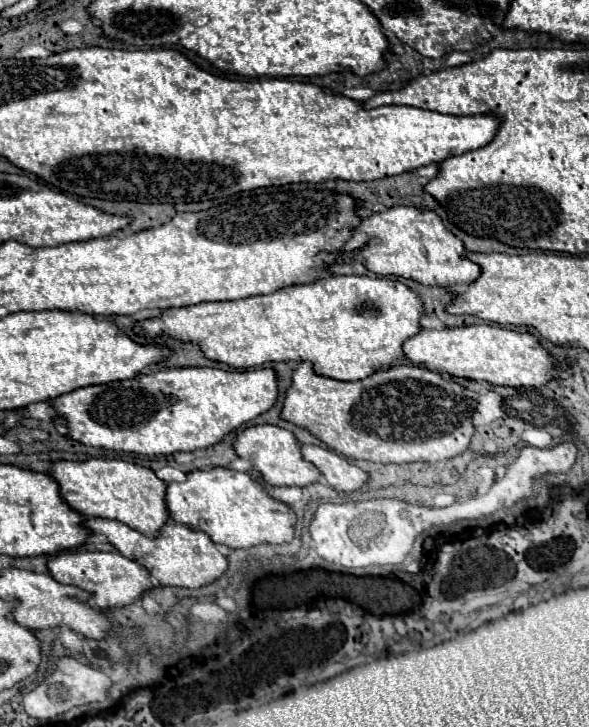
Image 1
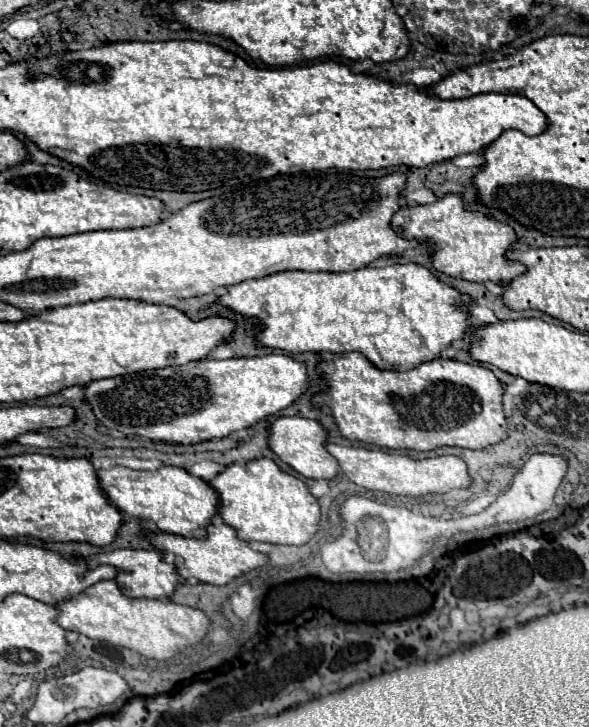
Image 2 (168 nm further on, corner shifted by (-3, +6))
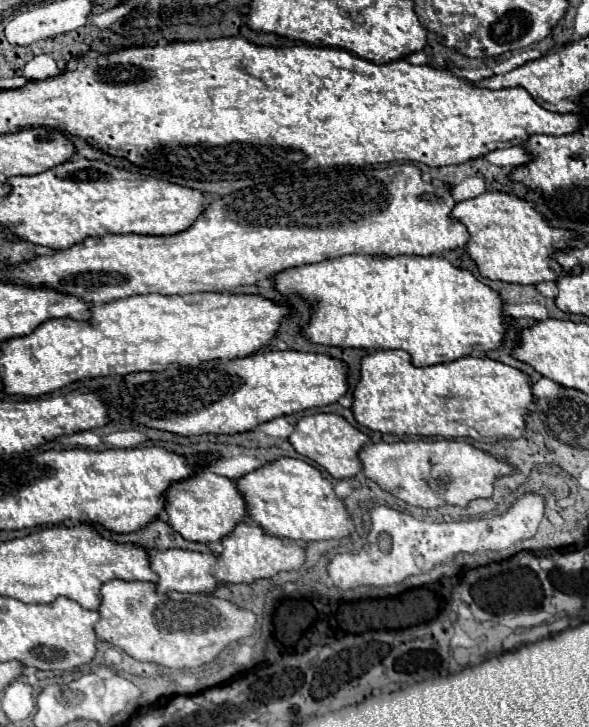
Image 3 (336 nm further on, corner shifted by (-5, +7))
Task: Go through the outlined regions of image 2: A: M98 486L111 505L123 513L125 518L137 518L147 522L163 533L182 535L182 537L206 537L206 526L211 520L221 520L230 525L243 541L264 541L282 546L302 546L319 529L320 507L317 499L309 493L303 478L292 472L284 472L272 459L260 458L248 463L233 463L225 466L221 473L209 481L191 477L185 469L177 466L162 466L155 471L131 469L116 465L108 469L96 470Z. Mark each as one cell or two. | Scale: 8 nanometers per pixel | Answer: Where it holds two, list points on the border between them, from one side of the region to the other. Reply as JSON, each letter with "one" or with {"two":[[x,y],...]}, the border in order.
{"A":{"two":[[207,481],[217,494],[215,518]]}}

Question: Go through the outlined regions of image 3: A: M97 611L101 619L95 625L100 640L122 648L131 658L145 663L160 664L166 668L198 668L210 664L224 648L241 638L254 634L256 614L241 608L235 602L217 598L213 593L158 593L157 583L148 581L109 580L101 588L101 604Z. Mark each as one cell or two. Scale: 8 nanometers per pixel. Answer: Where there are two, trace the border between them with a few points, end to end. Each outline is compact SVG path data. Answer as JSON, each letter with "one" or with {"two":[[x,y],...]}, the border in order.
{"A":"one"}

